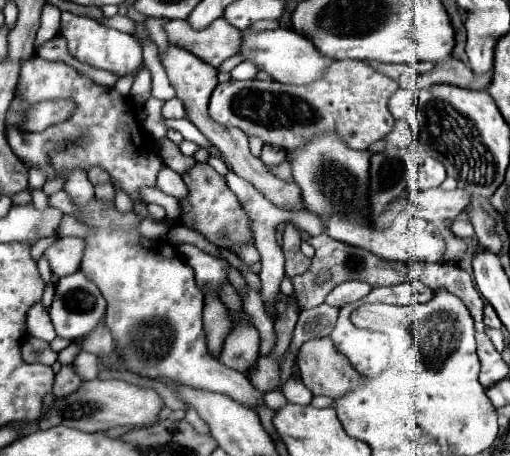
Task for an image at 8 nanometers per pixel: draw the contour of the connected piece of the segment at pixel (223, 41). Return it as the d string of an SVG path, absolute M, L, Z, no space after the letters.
M225 18L213 20L213 24L203 30L193 30L187 20L169 20L165 32L171 44L193 52L215 68L223 60L235 56L241 44L241 30L233 28Z

